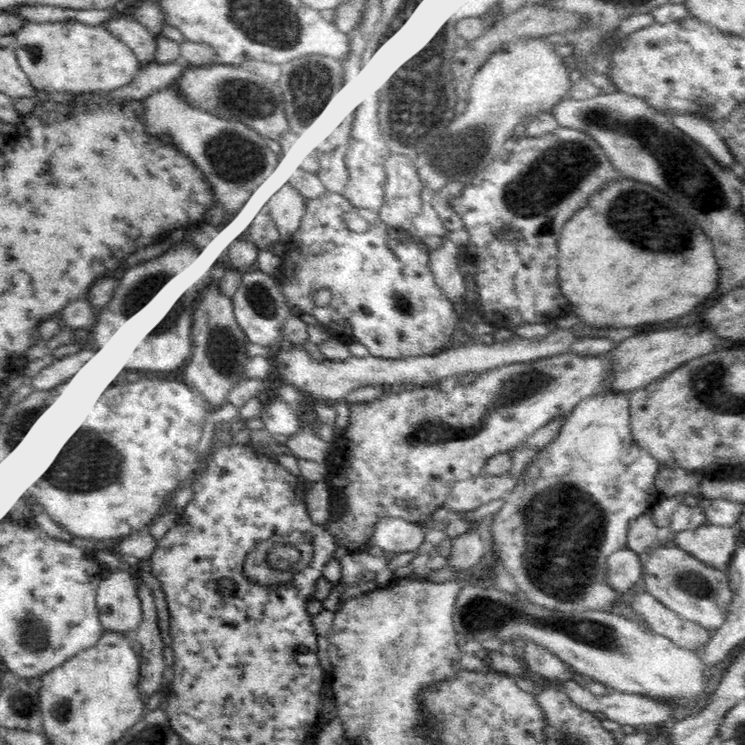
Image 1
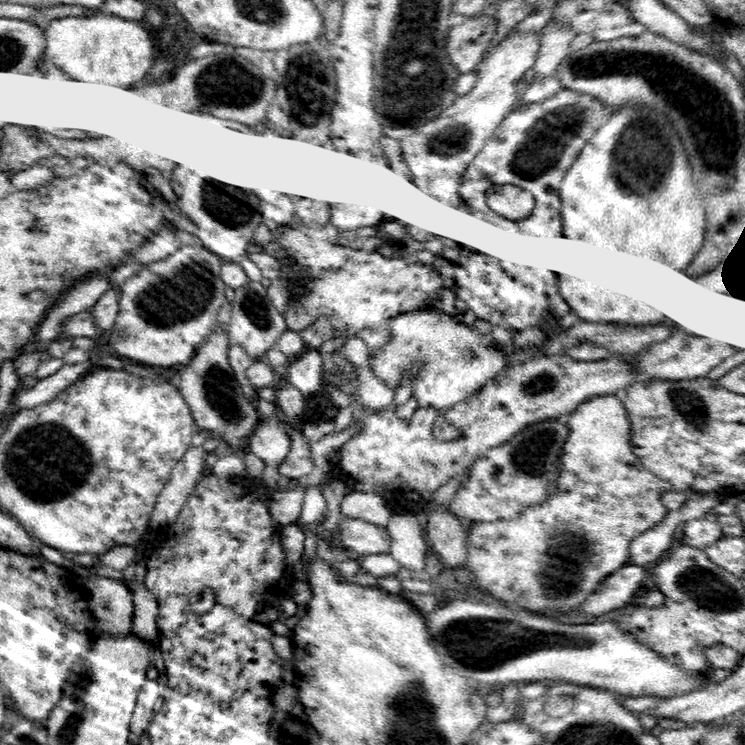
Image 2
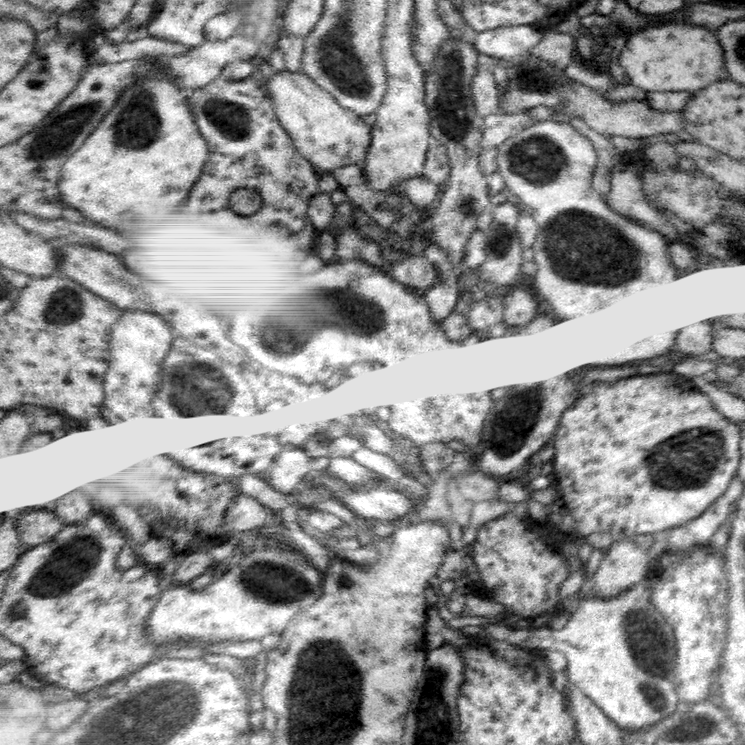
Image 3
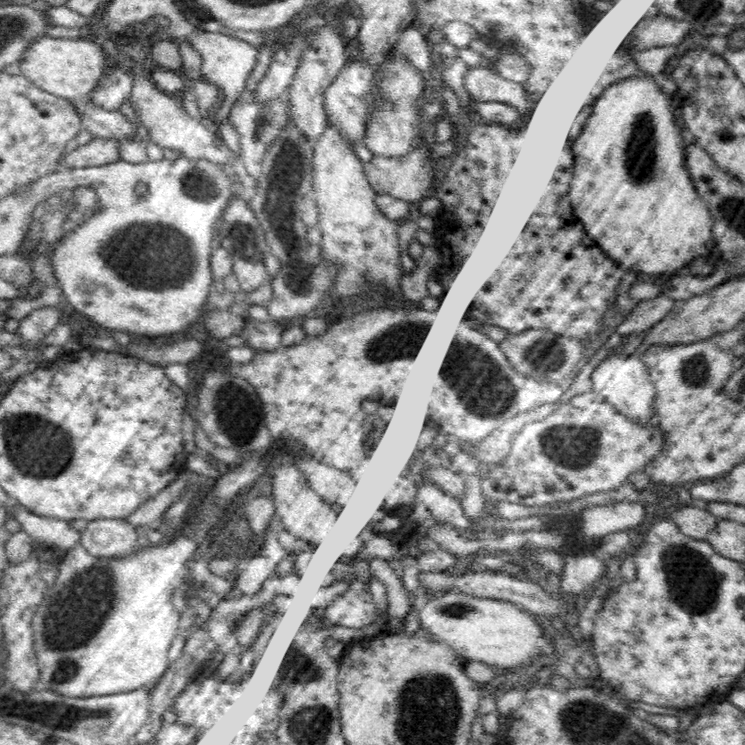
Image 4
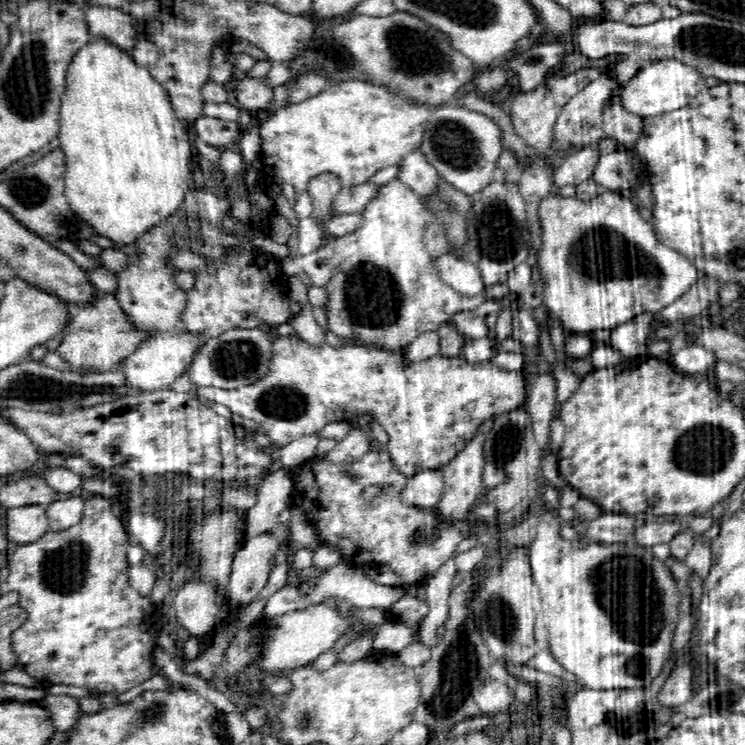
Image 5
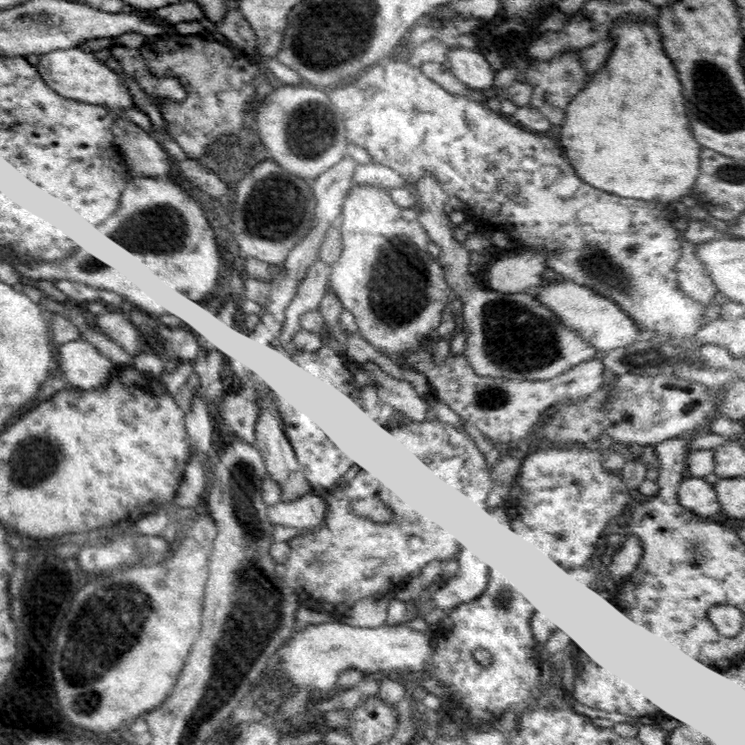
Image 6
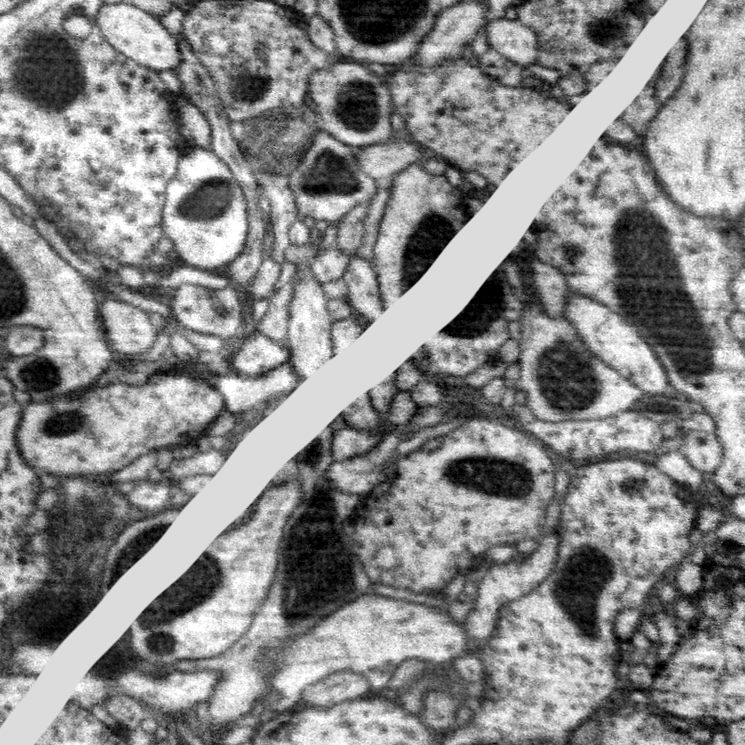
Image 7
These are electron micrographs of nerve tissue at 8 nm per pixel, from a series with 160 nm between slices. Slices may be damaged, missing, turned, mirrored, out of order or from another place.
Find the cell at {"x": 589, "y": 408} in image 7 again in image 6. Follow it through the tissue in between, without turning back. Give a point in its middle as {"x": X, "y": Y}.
{"x": 507, "y": 335}

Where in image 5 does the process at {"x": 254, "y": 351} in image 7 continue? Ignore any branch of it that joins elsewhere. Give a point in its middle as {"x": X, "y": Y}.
{"x": 428, "y": 411}

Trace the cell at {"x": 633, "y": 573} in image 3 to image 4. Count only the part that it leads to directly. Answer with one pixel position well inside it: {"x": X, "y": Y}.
{"x": 111, "y": 539}

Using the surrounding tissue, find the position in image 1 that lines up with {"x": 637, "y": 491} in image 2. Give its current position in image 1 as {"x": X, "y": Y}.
{"x": 632, "y": 473}

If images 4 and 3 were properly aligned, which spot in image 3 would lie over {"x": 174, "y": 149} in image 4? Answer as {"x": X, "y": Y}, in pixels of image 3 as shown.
{"x": 568, "y": 136}

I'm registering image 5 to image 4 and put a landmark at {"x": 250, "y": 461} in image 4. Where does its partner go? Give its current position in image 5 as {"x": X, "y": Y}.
{"x": 494, "y": 473}

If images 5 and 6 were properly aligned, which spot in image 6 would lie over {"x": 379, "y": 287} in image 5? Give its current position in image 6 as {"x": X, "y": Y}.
{"x": 387, "y": 269}

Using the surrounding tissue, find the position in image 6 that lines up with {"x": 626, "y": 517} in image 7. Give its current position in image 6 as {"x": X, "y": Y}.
{"x": 574, "y": 491}

